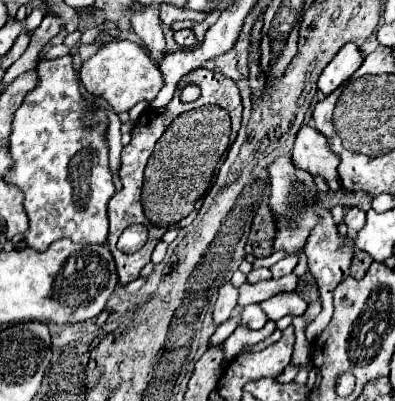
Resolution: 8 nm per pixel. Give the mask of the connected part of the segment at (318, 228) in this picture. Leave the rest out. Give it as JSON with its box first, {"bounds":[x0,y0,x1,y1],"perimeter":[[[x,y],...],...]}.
{"bounds":[304,210,354,342],"perimeter":[[[320,210],[320,222],[312,228],[308,242],[304,246],[304,254],[308,256],[308,268],[314,274],[316,282],[318,282],[318,290],[320,290],[320,298],[322,298],[322,312],[312,320],[312,324],[306,328],[306,338],[308,342],[314,342],[316,336],[328,326],[330,318],[332,318],[332,290],[350,276],[350,262],[352,262],[352,250],[354,250],[354,238],[342,238],[334,226],[332,214],[330,210]]]}

